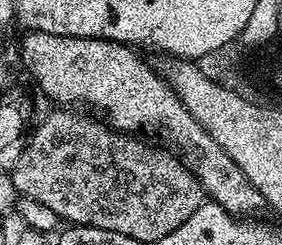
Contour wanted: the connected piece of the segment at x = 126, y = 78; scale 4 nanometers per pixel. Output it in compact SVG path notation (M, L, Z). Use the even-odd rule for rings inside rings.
M28 31L25 39L20 43L20 59L24 62L26 70L32 74L34 82L40 86L40 91L48 99L53 99L56 105L83 105L85 108L97 107L101 111L109 127L121 133L144 133L140 131L154 131L162 135L167 141L167 146L182 152L183 160L195 172L200 184L204 187L204 194L213 203L221 206L222 210L229 211L235 217L242 213L265 210L266 204L262 193L250 185L246 173L234 165L230 153L194 121L190 109L182 105L182 101L172 92L172 87L163 79L156 70L151 71L138 56L133 48L126 43L115 43L109 39L83 39L82 37L66 37L56 35L52 31Z

